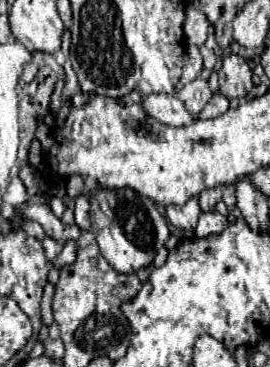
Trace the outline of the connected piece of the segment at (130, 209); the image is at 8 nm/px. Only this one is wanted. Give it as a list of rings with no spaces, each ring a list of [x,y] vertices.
[[[98,189],[90,195],[90,219],[92,233],[96,235],[102,257],[124,275],[134,275],[144,267],[150,267],[158,247],[164,247],[170,231],[166,219],[156,209],[154,201],[134,193],[132,189]]]

